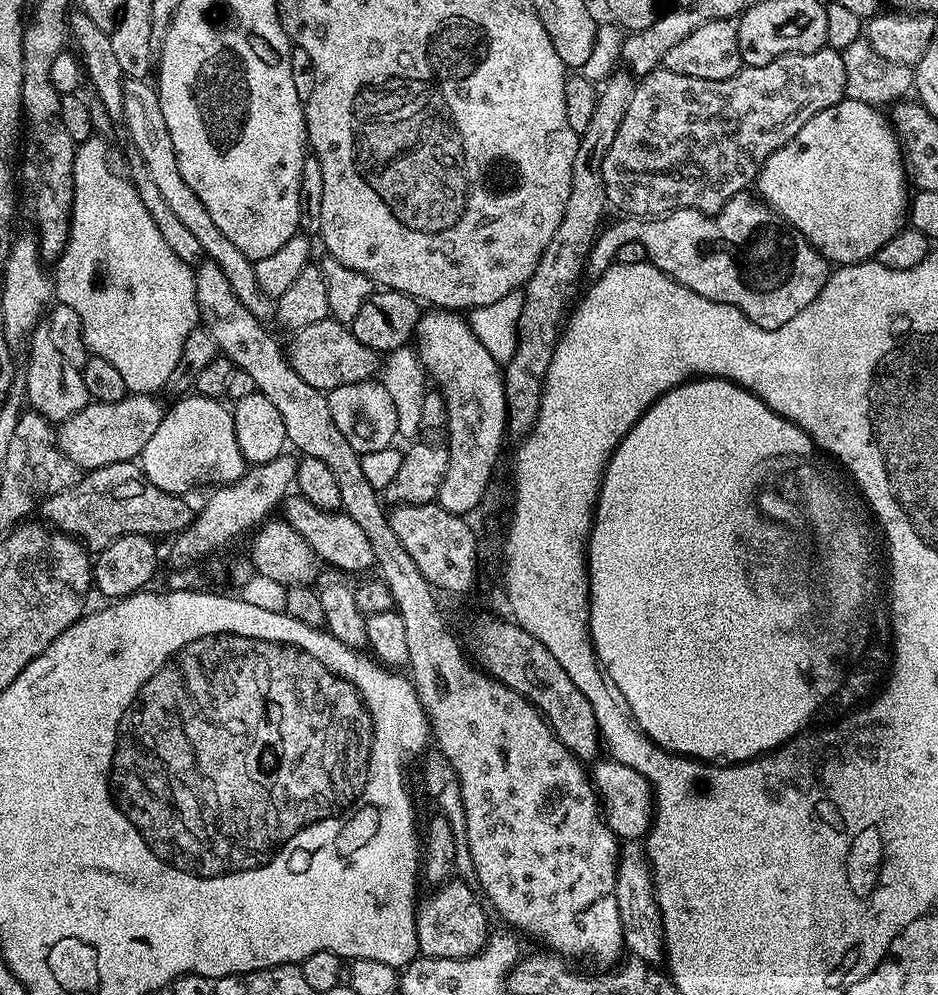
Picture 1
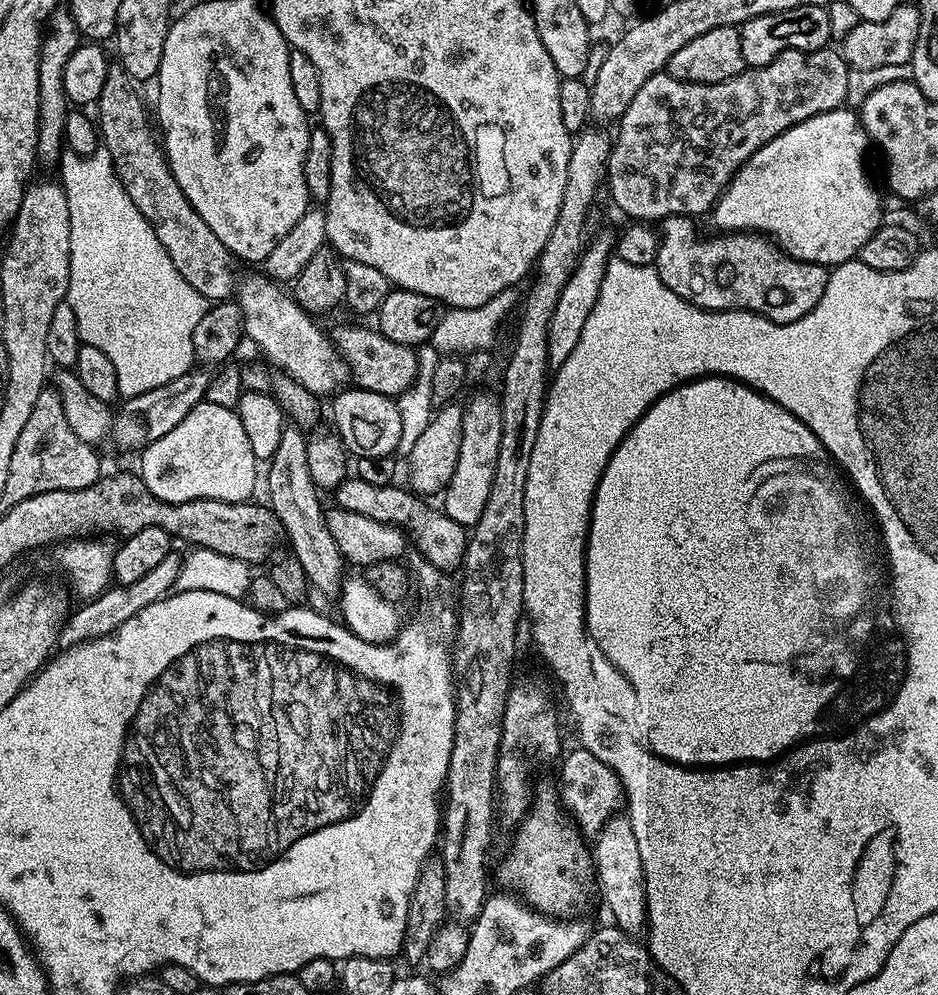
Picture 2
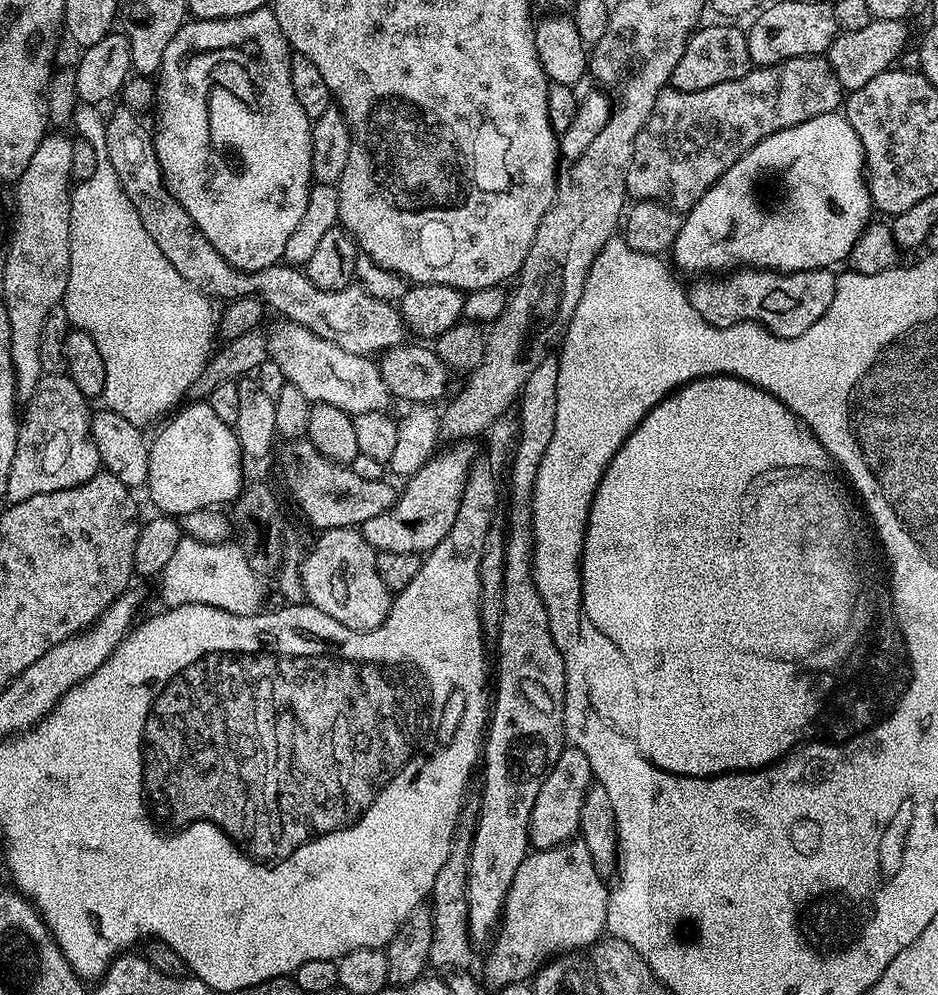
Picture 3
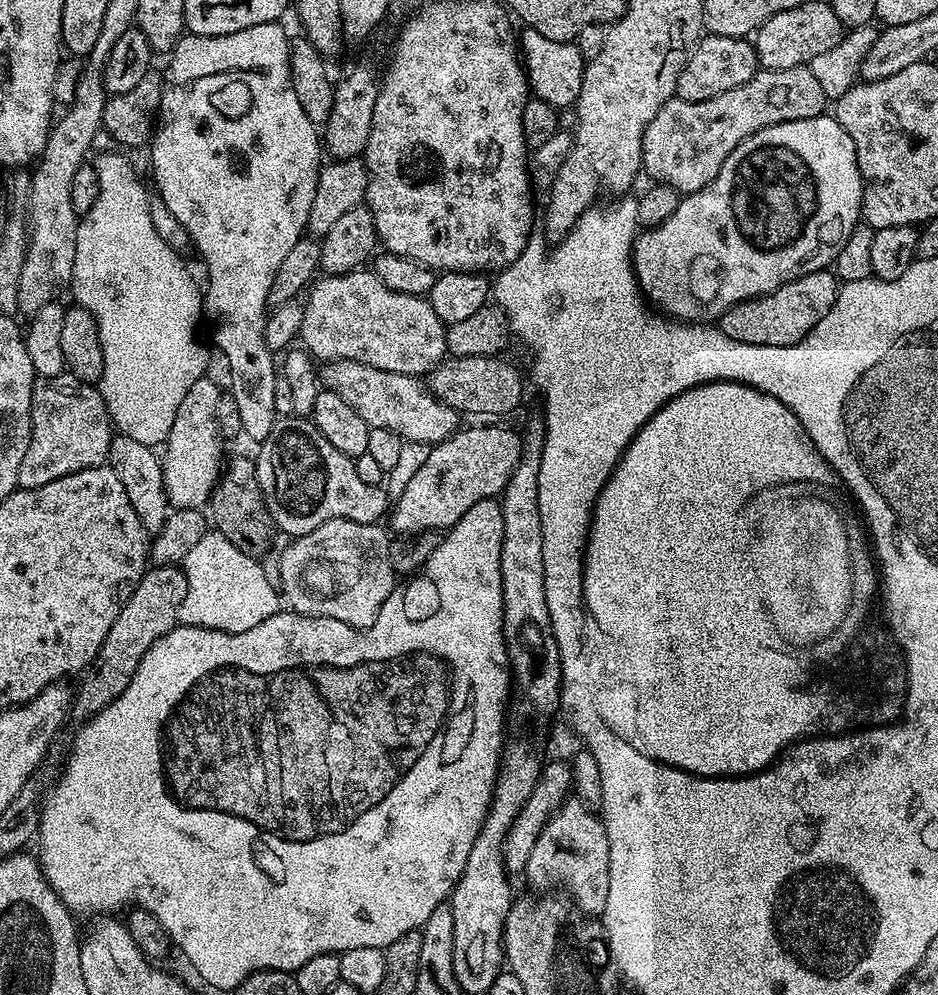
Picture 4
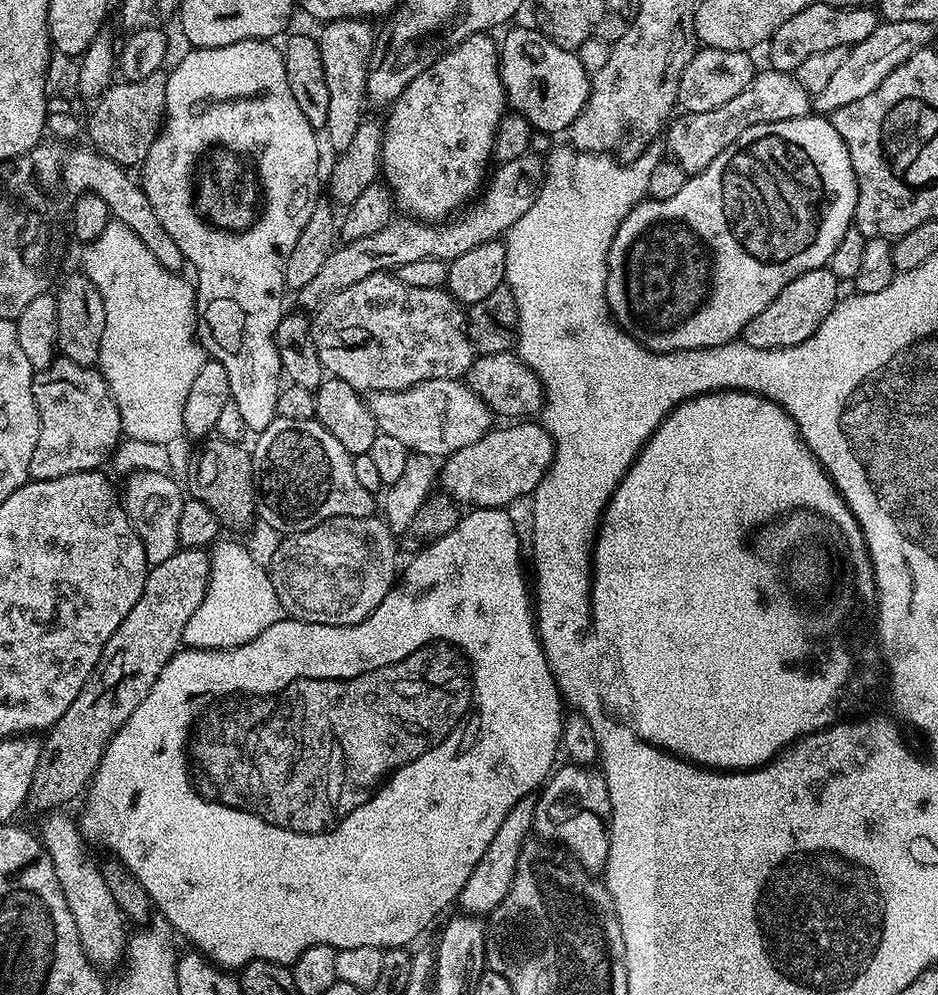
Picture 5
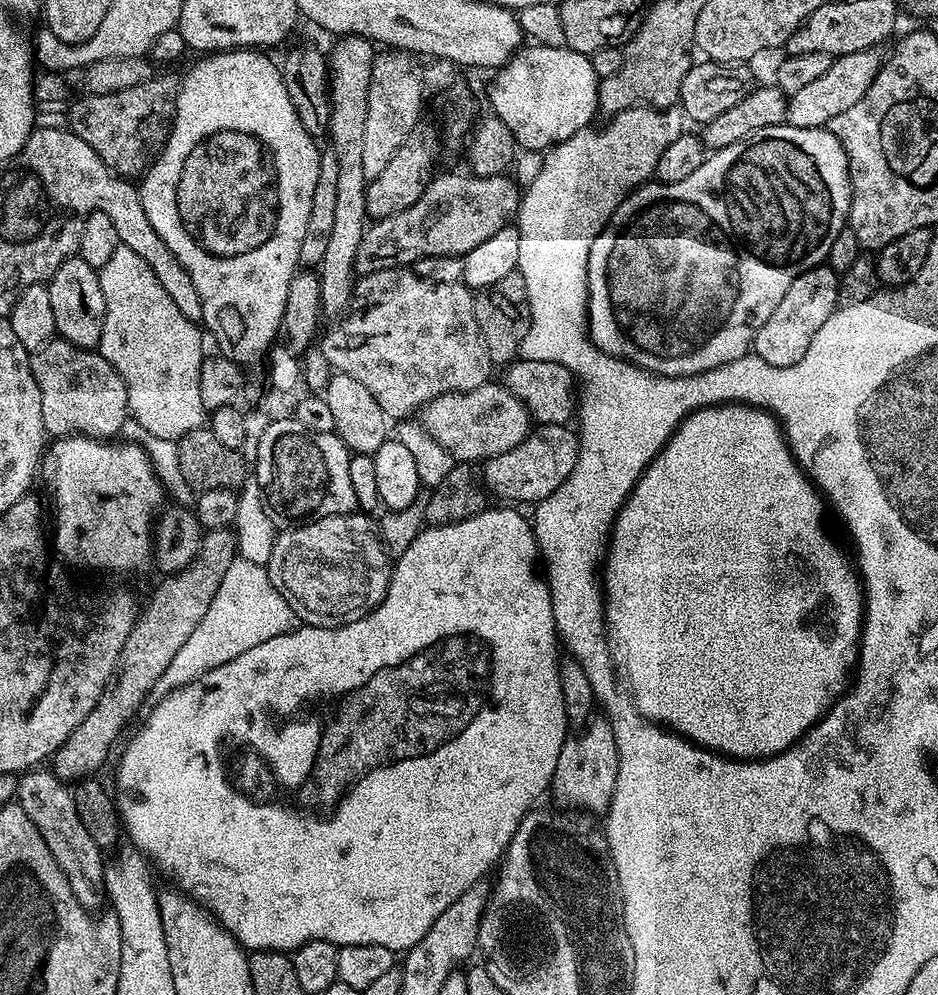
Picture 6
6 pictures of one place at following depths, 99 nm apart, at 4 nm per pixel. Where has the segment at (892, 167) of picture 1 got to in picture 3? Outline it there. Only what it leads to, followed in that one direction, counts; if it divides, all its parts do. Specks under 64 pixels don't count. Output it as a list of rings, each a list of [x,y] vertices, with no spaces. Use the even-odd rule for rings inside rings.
[[[839,111],[827,112],[762,138],[758,146],[738,158],[720,181],[688,209],[670,260],[677,269],[700,272],[696,274],[724,274],[741,266],[766,268],[769,272],[831,269],[839,260],[847,261],[860,232],[870,223],[868,215],[873,212],[862,142],[844,115]]]

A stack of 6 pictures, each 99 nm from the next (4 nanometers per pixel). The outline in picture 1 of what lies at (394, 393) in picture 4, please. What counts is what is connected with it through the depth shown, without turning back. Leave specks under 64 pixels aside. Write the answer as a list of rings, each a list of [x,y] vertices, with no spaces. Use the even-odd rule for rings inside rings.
[[[128,78],[124,82],[122,123],[128,127],[128,136],[144,163],[141,164],[142,171],[148,175],[150,182],[154,182],[154,186],[158,186],[162,199],[166,201],[166,206],[170,206],[178,222],[182,222],[182,226],[186,226],[190,234],[198,238],[201,253],[211,258],[220,267],[222,274],[226,274],[226,282],[230,282],[230,290],[234,290],[238,302],[242,302],[242,306],[246,306],[246,310],[250,310],[250,314],[254,314],[257,319],[263,322],[271,321],[274,304],[258,286],[258,278],[254,278],[253,261],[249,260],[246,254],[242,254],[242,250],[238,250],[238,246],[234,246],[234,242],[230,242],[230,238],[226,238],[226,234],[222,234],[218,226],[214,226],[214,218],[206,214],[206,206],[202,206],[198,194],[194,194],[194,190],[186,186],[186,178],[182,178],[178,170],[178,158],[174,154],[174,144],[170,142],[170,130],[166,130],[166,118],[162,118],[160,93],[153,85],[151,88],[148,82],[144,78]]]

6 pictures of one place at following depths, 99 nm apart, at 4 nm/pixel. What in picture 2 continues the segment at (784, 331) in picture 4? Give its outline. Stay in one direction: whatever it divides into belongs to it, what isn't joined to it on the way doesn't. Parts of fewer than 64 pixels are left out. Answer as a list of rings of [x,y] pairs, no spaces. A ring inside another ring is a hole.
[[[667,216],[659,225],[656,272],[678,298],[710,312],[757,312],[776,324],[802,318],[822,298],[829,269],[823,264],[795,260],[775,240],[758,232],[715,234],[703,240],[687,216]]]

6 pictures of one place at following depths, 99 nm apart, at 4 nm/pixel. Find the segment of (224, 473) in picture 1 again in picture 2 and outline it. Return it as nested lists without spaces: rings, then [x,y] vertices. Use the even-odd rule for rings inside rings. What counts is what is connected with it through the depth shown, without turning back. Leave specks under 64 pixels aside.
[[[202,403],[194,406],[170,434],[139,453],[138,475],[145,488],[162,502],[194,502],[214,498],[227,504],[253,499],[258,461],[235,408]]]

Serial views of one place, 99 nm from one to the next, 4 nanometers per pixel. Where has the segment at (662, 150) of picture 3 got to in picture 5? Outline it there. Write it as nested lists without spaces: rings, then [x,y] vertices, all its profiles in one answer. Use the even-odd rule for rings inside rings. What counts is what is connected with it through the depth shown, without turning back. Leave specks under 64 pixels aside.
[[[769,67],[766,72],[757,71],[752,78],[752,85],[742,90],[742,94],[730,98],[726,106],[718,106],[718,110],[677,115],[666,128],[666,152],[678,166],[682,166],[684,172],[695,174],[706,170],[706,166],[710,166],[710,162],[714,162],[714,158],[718,158],[722,150],[742,138],[742,134],[746,134],[750,126],[802,118],[812,111],[812,96],[802,86],[800,79],[791,72],[779,72]]]

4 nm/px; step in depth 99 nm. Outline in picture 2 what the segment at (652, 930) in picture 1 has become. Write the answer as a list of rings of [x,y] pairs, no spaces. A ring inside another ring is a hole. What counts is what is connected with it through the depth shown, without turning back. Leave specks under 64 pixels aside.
[[[617,814],[601,827],[591,845],[594,863],[594,884],[598,896],[604,899],[606,907],[612,911],[611,923],[629,934],[645,931],[648,907],[644,894],[642,858],[638,855],[638,841],[634,839],[634,826],[630,826],[627,815]]]

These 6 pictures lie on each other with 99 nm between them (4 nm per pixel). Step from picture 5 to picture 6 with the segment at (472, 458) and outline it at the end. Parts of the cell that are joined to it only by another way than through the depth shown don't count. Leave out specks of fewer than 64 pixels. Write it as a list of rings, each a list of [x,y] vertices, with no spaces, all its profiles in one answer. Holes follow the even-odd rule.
[[[541,424],[535,430],[529,431],[528,437],[518,446],[514,446],[514,450],[506,450],[506,454],[498,454],[483,461],[483,487],[493,497],[496,495],[500,502],[529,506],[539,504],[541,500],[554,494],[554,490],[558,490],[558,486],[566,482],[566,478],[570,478],[570,470],[574,470],[574,462],[578,462],[580,438],[570,429],[571,427],[565,425]]]

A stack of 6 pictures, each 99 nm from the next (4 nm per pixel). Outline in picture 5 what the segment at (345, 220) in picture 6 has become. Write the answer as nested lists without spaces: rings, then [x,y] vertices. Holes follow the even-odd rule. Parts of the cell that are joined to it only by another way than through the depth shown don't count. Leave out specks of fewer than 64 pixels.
[[[364,18],[351,20],[330,20],[318,32],[318,50],[322,54],[322,71],[326,73],[326,90],[330,93],[330,111],[326,114],[326,126],[323,131],[328,135],[328,144],[333,153],[339,154],[354,142],[366,114],[366,82],[368,81],[368,63],[376,45],[375,27],[371,28]]]

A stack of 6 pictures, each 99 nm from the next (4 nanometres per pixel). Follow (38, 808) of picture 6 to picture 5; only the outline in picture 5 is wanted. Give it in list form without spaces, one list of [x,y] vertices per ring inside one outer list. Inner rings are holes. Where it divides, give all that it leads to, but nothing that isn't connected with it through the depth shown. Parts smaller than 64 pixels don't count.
[[[53,810],[43,817],[38,827],[38,835],[44,842],[44,849],[54,862],[54,874],[58,874],[58,882],[62,886],[62,894],[66,894],[66,906],[70,906],[70,914],[74,914],[74,926],[78,926],[78,938],[82,942],[84,952],[92,959],[97,969],[112,968],[123,961],[126,956],[129,933],[124,932],[126,921],[120,912],[118,902],[114,902],[114,894],[106,887],[106,878],[102,878],[100,864],[88,857],[89,845],[86,843],[80,827],[60,810]]]

